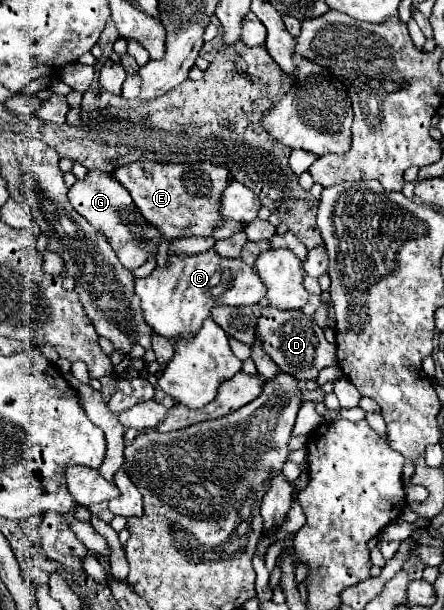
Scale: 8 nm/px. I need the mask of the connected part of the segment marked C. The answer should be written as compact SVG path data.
M214 250L198 256L168 258L164 270L154 270L148 278L134 280L134 292L140 296L144 318L154 332L170 340L194 336L202 320L210 316L210 310L220 304L228 306L256 306L266 296L256 270L244 264L240 258L220 258Z

